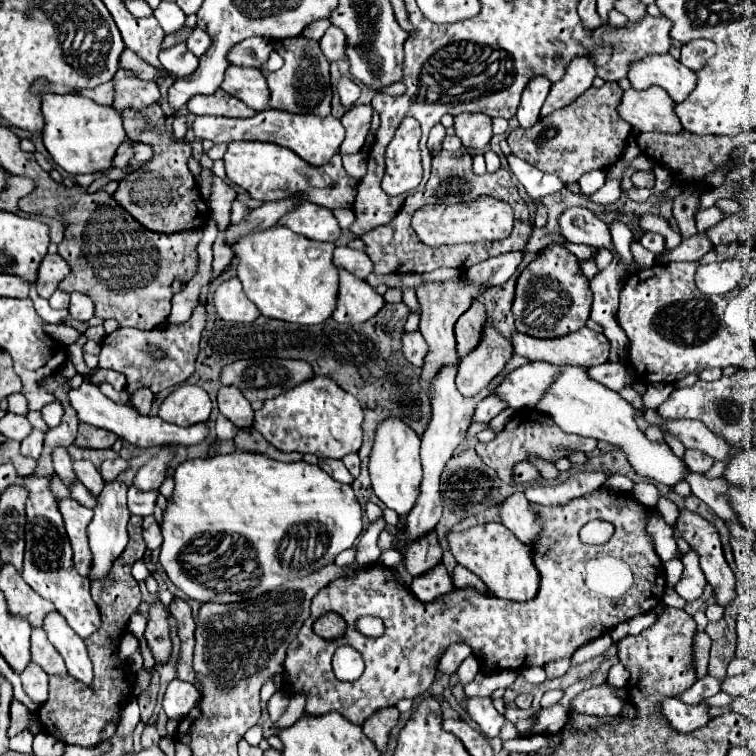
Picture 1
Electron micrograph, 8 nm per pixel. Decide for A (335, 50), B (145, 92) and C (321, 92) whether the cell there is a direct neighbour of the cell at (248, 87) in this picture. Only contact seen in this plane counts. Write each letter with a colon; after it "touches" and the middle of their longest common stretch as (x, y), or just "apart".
A: apart
B: apart
C: touches (269, 90)

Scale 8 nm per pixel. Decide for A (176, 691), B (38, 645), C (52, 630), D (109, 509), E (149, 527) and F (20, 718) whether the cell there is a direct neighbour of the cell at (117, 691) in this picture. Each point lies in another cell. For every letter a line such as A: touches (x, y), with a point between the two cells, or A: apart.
A: apart
B: touches (58, 674)
C: touches (91, 664)
D: touches (119, 555)
E: touches (141, 534)
F: touches (39, 724)

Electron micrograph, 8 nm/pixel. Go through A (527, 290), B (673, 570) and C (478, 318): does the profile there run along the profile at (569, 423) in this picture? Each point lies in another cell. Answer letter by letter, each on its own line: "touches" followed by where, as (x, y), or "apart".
A: apart
B: apart
C: apart

